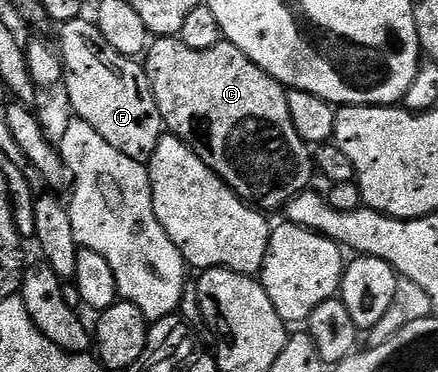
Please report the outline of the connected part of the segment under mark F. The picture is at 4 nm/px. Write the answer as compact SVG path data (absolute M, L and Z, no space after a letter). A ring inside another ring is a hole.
M80 17L64 23L58 31L63 83L68 89L72 112L89 121L89 125L93 125L93 129L113 145L113 149L125 153L125 157L150 160L165 128L149 85L146 66L138 58L117 53L113 45L105 41L98 23L90 18Z

